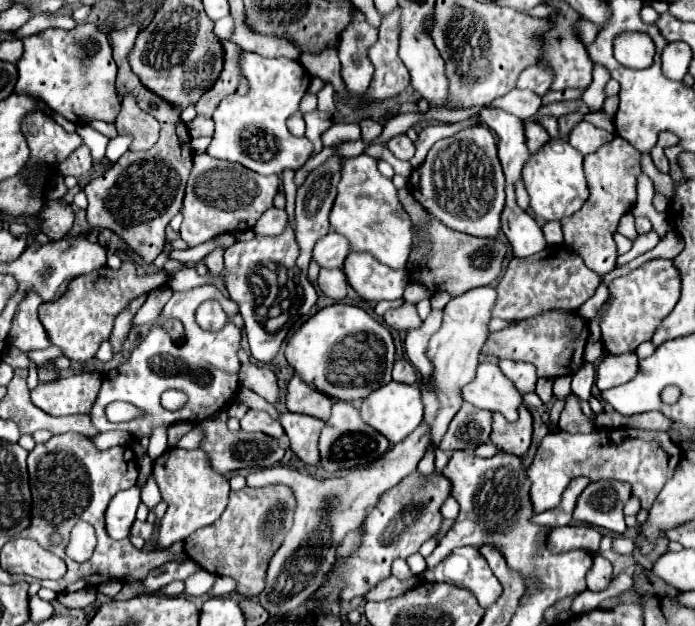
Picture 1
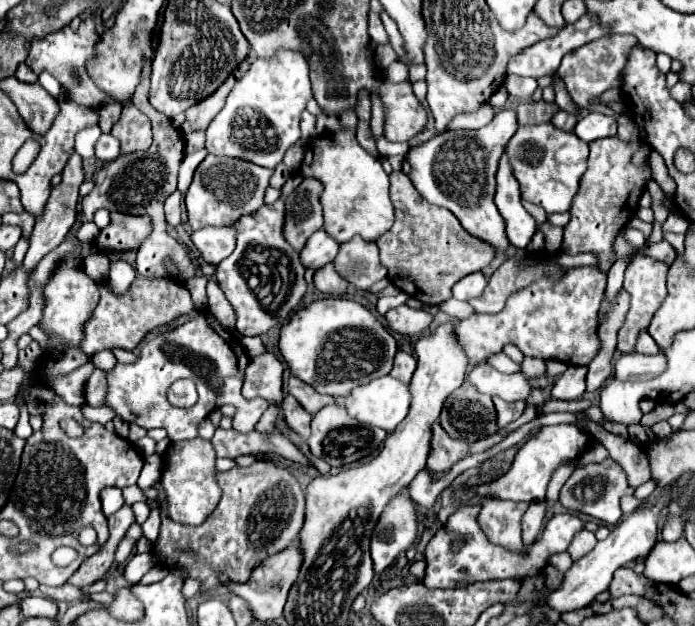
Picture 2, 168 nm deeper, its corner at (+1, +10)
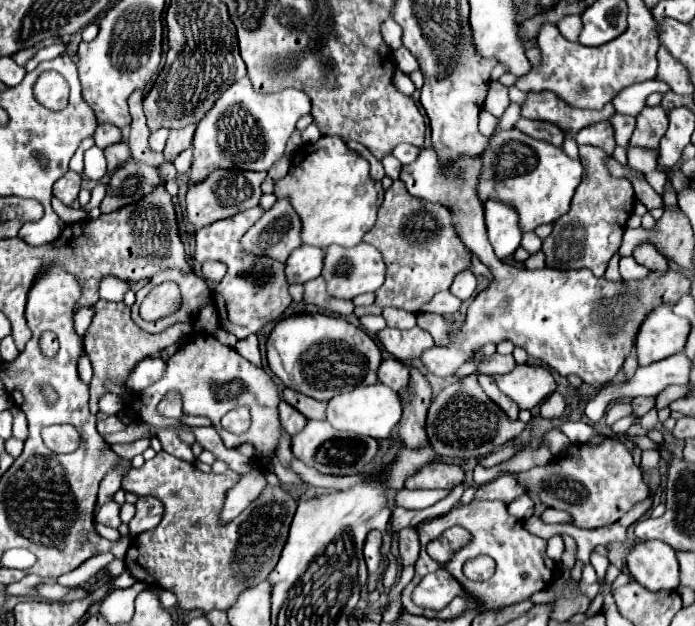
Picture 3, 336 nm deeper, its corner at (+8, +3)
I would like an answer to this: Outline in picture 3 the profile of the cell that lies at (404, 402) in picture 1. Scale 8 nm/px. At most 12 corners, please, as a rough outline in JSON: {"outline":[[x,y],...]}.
{"outline":[[382,383],[332,397],[332,427],[388,439],[402,399]]}

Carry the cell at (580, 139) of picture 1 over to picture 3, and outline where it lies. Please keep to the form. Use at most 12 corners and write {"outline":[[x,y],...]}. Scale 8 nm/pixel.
{"outline":[[608,121],[576,133],[578,145],[602,147],[612,155],[614,129]]}

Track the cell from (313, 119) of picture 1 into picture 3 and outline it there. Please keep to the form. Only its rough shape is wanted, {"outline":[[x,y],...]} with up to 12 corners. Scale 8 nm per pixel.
{"outline":[[258,205],[196,233],[196,261],[228,265],[214,289],[238,339],[292,303],[284,263],[242,247]]}

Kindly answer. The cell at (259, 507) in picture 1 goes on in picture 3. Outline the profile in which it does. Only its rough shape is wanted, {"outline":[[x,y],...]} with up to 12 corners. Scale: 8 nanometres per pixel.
{"outline":[[166,451],[124,491],[164,503],[126,569],[182,609],[228,609],[276,567],[296,511]]}

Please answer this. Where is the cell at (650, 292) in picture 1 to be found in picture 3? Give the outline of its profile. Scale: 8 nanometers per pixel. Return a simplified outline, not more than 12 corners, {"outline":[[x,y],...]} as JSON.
{"outline":[[634,257],[620,259],[624,281],[644,281],[652,271]]}

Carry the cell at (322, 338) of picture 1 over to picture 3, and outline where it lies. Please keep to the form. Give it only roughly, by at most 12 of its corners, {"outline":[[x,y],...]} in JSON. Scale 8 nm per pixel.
{"outline":[[298,313],[272,373],[318,401],[378,383],[382,353],[342,317]]}

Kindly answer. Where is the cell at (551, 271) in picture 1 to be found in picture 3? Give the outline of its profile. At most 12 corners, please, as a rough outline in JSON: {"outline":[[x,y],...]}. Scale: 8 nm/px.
{"outline":[[442,291],[424,307],[424,313],[452,315],[462,301],[450,291]]}

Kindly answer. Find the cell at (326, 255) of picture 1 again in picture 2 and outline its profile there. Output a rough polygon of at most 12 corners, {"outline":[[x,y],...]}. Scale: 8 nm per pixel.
{"outline":[[325,230],[307,240],[301,252],[305,268],[319,270],[339,252]]}

